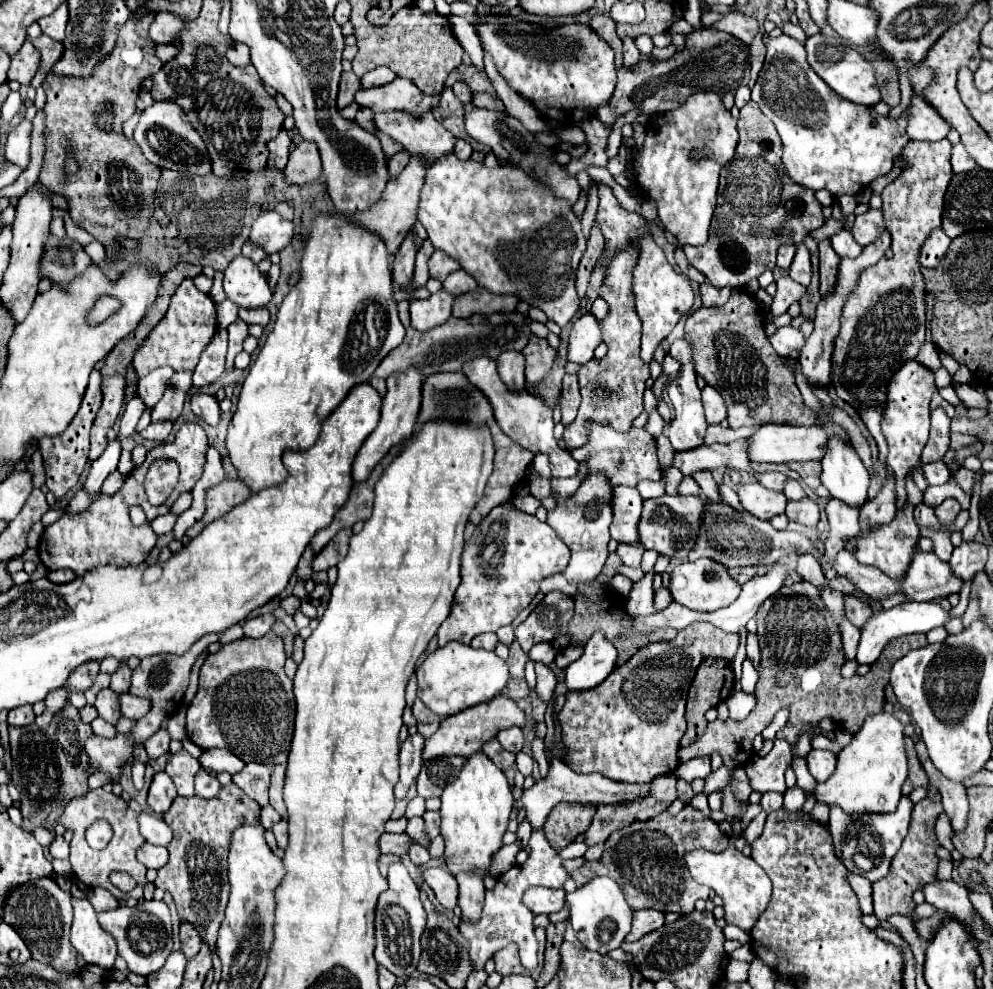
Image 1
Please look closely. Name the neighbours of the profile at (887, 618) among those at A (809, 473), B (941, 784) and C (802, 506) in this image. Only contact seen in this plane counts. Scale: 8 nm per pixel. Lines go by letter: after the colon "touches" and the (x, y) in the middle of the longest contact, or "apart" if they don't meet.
A: apart
B: apart
C: apart

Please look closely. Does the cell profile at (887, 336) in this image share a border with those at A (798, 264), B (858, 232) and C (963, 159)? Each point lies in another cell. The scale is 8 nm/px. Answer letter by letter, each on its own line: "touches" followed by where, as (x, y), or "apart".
A: apart
B: touches (884, 218)
C: touches (950, 160)

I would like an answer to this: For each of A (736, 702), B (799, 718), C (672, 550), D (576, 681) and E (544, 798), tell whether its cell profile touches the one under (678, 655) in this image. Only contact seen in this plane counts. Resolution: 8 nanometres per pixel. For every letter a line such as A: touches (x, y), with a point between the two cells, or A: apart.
A: apart
B: touches (676, 756)
C: apart
D: touches (592, 687)
E: touches (600, 773)

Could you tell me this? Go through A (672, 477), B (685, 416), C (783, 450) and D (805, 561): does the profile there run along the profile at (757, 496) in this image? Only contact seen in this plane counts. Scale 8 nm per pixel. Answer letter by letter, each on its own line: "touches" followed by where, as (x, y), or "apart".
A: apart
B: apart
C: apart
D: apart

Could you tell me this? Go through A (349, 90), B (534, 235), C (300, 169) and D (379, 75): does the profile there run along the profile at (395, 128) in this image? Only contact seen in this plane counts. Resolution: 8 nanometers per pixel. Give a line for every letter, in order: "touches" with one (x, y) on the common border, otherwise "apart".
A: apart
B: touches (441, 156)
C: apart
D: apart

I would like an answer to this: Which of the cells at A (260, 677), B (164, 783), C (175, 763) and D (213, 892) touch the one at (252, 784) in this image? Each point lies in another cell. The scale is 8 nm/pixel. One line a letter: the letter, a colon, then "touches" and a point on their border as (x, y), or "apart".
A: touches (259, 763)
B: apart
C: apart
D: touches (246, 793)

